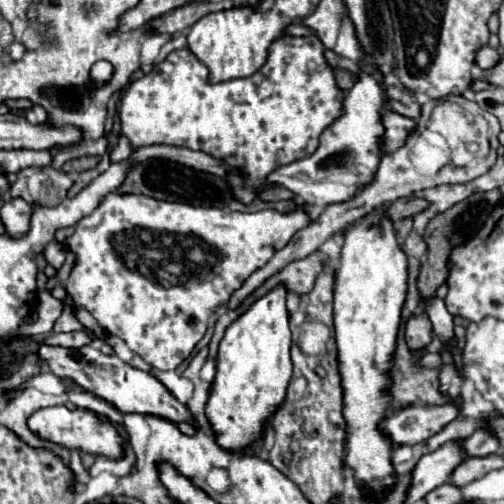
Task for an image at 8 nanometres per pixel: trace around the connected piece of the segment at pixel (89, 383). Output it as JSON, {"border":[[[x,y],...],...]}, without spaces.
{"border":[[[40,346],[38,350],[40,360],[44,368],[50,372],[58,374],[60,378],[70,378],[74,380],[80,388],[96,394],[98,398],[110,402],[116,406],[120,412],[138,412],[138,414],[154,414],[166,420],[172,420],[176,424],[180,422],[190,422],[196,428],[196,422],[192,416],[188,416],[188,408],[180,404],[160,380],[156,380],[150,372],[142,372],[138,368],[132,368],[130,364],[122,362],[118,356],[106,356],[100,350],[88,346],[82,346],[80,350],[66,350],[58,346]]]}

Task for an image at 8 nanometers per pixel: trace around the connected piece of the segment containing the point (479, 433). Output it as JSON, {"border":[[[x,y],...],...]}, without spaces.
{"border":[[[478,428],[470,438],[464,440],[464,452],[470,458],[482,458],[490,454],[500,454],[502,446],[494,436],[490,436],[486,430]]]}

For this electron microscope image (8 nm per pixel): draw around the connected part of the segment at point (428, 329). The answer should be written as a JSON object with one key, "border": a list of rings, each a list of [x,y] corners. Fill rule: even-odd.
{"border":[[[420,312],[410,316],[410,320],[406,322],[406,344],[412,350],[420,350],[428,346],[430,340],[432,340],[432,324],[428,320],[428,314]]]}

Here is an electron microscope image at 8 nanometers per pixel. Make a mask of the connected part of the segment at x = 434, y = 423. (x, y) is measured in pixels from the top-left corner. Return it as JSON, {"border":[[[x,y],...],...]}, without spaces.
{"border":[[[454,404],[408,406],[402,408],[398,414],[388,414],[378,428],[390,438],[392,444],[414,446],[440,432],[458,414],[460,412]]]}

